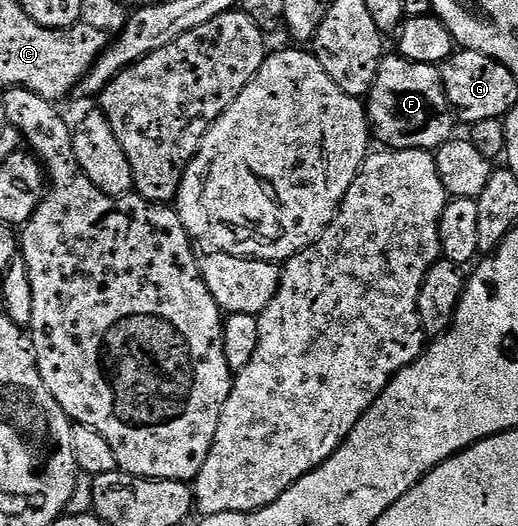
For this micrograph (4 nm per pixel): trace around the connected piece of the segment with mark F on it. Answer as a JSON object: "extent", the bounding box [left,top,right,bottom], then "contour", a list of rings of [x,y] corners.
{"extent":[364,53,456,152],"contour":[[[397,53],[382,59],[376,80],[364,99],[370,133],[375,143],[391,150],[429,150],[437,152],[455,137],[456,115],[450,105],[438,66],[414,62]]]}

